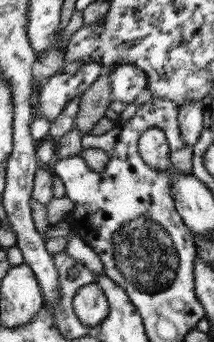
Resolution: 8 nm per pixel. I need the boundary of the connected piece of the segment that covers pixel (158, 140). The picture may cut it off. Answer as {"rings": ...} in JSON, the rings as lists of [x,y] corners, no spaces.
{"rings":[[[151,128],[145,131],[138,140],[140,154],[155,170],[166,172],[172,168],[171,149],[163,130]]]}

